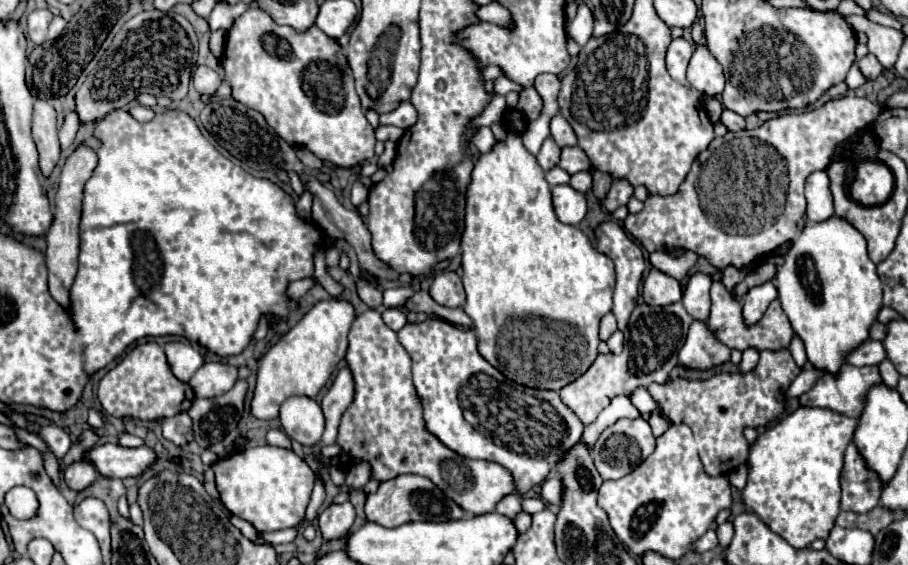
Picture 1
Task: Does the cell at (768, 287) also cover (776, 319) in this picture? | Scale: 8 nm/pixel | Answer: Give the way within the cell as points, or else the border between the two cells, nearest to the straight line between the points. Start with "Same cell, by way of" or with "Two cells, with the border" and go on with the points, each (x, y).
Two cells, with the border (741, 299), (744, 320), (747, 325), (756, 324), (766, 313), (770, 304), (778, 299)

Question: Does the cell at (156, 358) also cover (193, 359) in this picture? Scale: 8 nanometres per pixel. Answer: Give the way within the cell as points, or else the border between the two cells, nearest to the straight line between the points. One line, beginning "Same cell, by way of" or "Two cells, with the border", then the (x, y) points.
Two cells, with the border (163, 346), (166, 352), (166, 358), (168, 358), (168, 364), (170, 365), (170, 368), (172, 369), (174, 376), (176, 376), (178, 380), (188, 383)

